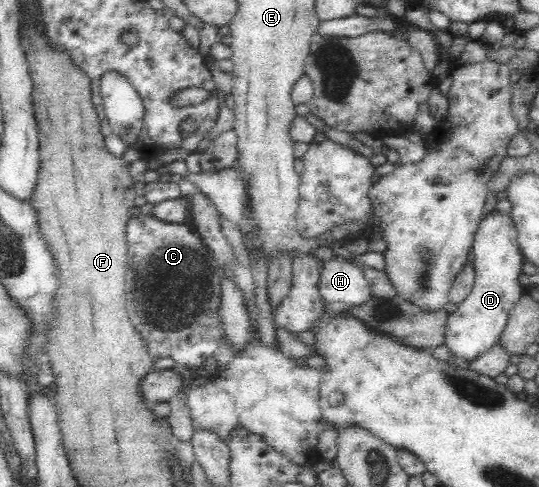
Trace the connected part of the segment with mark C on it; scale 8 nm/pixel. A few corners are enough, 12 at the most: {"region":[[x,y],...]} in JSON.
{"region":[[187,223],[126,231],[132,324],[198,369],[222,342],[218,259]]}

